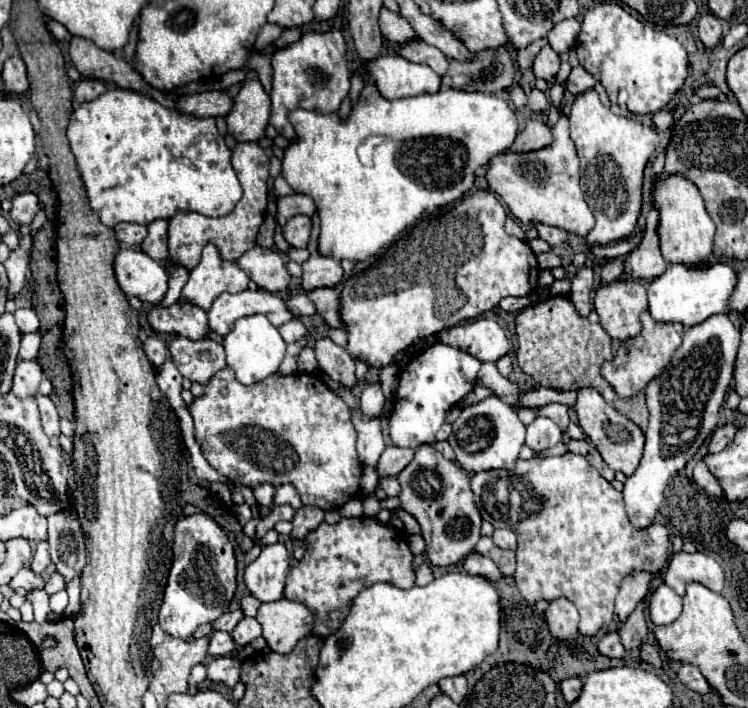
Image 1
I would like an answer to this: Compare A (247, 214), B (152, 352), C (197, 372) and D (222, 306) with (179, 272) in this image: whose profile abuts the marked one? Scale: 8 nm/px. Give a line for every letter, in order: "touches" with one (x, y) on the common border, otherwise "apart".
A: touches (179, 263)
B: apart
C: apart
D: apart

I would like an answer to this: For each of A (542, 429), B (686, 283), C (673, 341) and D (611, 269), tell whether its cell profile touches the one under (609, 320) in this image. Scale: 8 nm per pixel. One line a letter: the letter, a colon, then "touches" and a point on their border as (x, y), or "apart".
A: apart
B: touches (646, 296)
C: touches (639, 330)
D: touches (609, 280)

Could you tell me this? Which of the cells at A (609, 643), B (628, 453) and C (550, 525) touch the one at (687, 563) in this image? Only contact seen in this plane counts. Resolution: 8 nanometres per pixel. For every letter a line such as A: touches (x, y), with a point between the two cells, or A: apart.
A: apart
B: apart
C: touches (666, 560)

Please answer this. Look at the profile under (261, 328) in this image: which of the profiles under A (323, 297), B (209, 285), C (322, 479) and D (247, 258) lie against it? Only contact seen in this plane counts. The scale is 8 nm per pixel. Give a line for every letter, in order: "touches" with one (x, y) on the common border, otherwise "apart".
A: apart
B: apart
C: touches (250, 383)
D: apart

